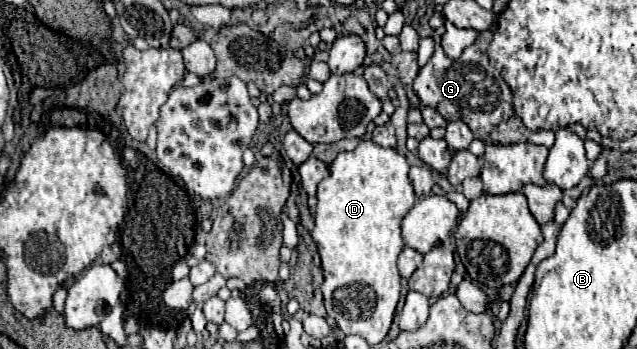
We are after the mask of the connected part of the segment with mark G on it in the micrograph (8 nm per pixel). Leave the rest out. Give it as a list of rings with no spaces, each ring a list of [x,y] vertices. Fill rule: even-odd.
[[[445,27],[435,29],[435,53],[429,59],[429,63],[419,69],[419,75],[415,77],[413,89],[423,105],[429,105],[437,109],[447,121],[461,119],[469,125],[475,139],[481,139],[483,143],[521,143],[521,141],[535,141],[543,143],[543,137],[549,133],[533,133],[529,131],[523,121],[513,113],[513,93],[499,71],[495,71],[489,65],[487,59],[487,45],[493,37],[491,31],[479,33],[475,43],[463,51],[459,59],[449,59],[441,49],[441,35],[445,33]]]

